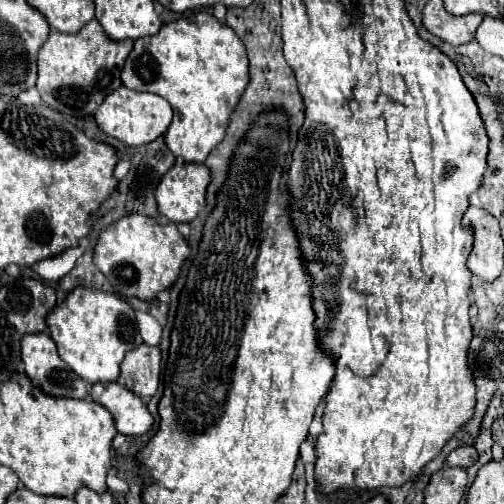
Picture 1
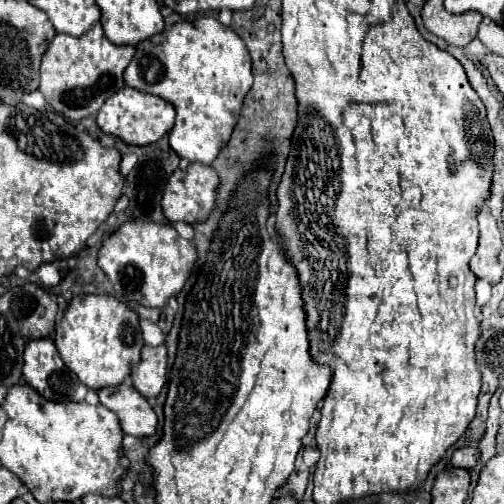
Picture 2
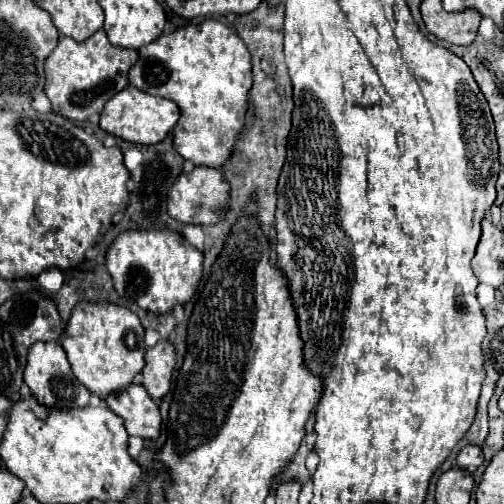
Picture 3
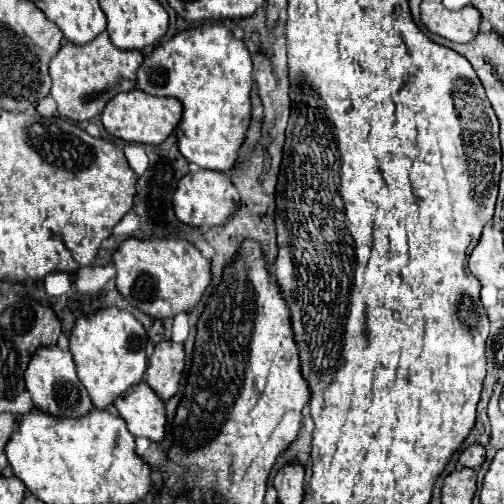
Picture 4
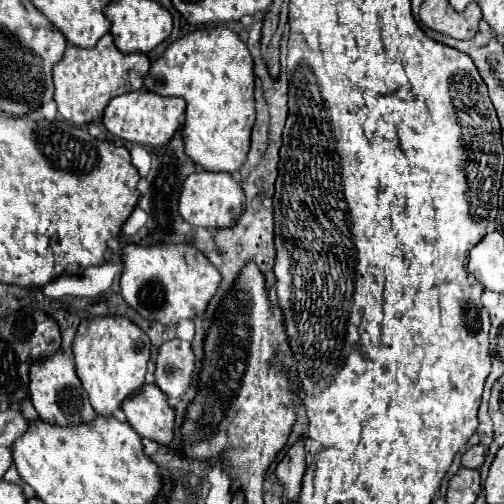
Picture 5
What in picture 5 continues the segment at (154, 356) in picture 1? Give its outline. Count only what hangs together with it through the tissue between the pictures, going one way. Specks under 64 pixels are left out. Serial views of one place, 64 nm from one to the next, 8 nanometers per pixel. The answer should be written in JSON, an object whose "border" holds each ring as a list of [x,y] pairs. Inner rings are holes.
{"border":[[[170,340],[158,348],[154,384],[170,398],[180,398],[188,388],[194,372],[194,356],[190,342]]]}

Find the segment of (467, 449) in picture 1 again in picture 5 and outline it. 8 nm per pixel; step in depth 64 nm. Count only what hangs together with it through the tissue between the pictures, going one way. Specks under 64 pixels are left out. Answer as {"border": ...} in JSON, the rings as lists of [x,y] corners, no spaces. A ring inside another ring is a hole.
{"border":[[[478,444],[478,446],[468,448],[468,450],[462,454],[462,466],[464,466],[464,468],[476,468],[476,470],[478,470],[478,468],[484,464],[486,452],[488,452],[488,446],[484,446],[484,444]]]}

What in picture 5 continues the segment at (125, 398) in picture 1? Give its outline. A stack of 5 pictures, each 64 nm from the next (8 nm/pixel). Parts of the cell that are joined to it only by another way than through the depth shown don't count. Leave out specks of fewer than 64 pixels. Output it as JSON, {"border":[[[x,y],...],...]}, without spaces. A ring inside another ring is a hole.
{"border":[[[144,384],[140,392],[126,398],[122,402],[122,412],[140,438],[148,438],[158,444],[168,444],[172,440],[174,410],[154,384]]]}

